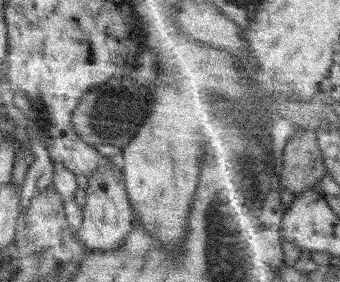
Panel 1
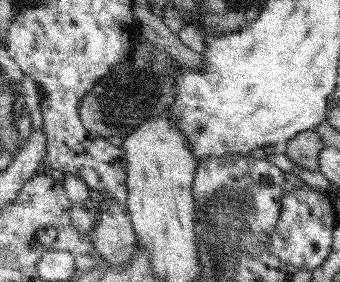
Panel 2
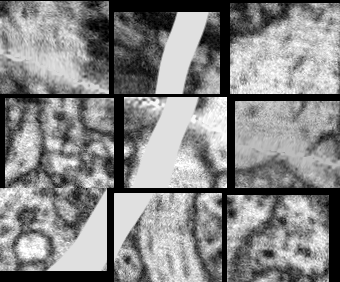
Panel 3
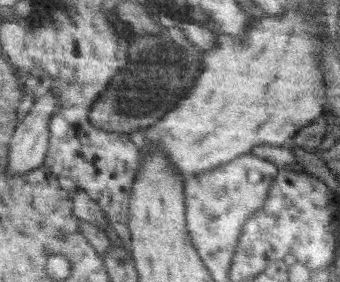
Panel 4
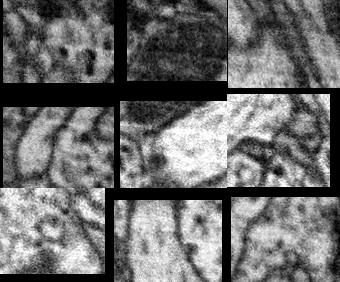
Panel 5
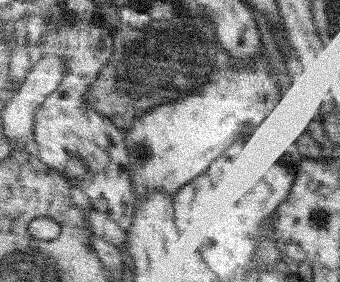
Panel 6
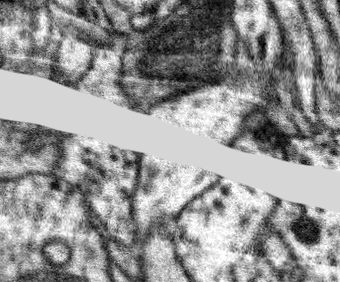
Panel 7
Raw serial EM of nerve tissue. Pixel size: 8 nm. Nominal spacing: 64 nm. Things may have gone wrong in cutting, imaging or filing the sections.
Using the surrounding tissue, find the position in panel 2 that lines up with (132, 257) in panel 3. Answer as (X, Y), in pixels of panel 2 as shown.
(127, 247)

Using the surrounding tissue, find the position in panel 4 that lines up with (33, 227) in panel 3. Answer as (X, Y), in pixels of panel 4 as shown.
(56, 246)

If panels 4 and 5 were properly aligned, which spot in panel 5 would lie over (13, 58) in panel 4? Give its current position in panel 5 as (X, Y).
(15, 46)

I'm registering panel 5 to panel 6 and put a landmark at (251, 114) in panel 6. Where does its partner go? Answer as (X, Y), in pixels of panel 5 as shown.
(250, 119)

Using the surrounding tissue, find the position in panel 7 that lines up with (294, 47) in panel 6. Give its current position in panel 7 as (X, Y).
(309, 30)

